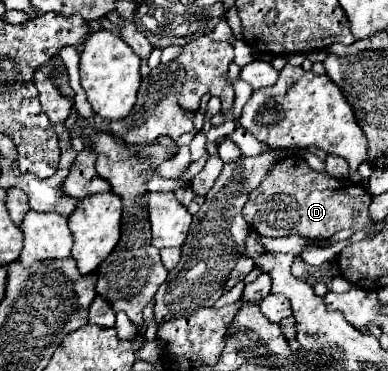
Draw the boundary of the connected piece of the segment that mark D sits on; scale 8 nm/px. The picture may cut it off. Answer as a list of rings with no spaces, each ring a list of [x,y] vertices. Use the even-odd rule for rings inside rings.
[[[286,156],[268,172],[262,184],[250,194],[244,206],[244,218],[262,236],[304,236],[310,240],[326,240],[342,228],[364,230],[372,226],[368,206],[372,196],[366,188],[350,180],[336,180],[332,176],[314,172],[304,158]],[[356,212],[356,214],[354,214]]]

